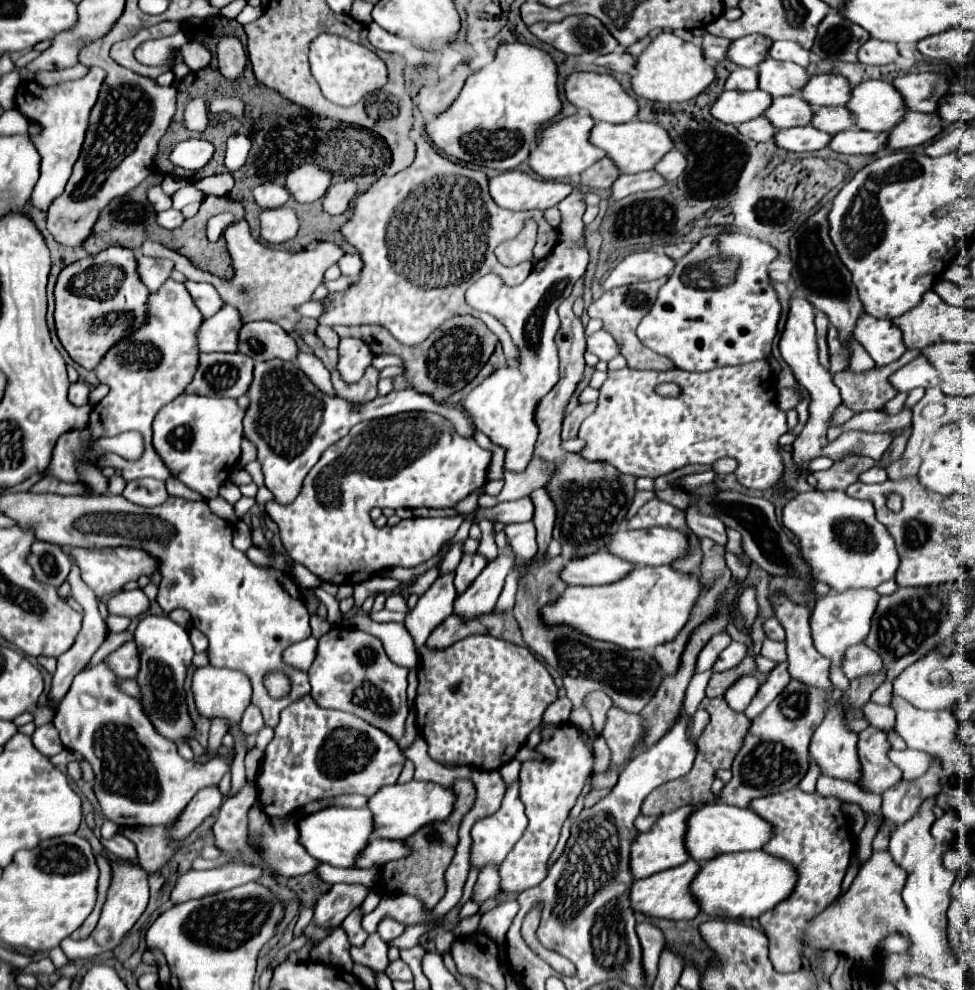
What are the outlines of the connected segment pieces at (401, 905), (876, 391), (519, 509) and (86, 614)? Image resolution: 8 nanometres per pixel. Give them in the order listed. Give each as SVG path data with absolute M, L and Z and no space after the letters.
M391 895L391 897L383 897L379 907L363 917L363 929L367 933L377 931L377 923L387 915L395 917L403 925L413 925L413 923L419 923L419 921L431 919L431 911L425 911L421 901L417 901L415 897L409 897L409 895L393 897Z
M919 349L905 351L899 361L893 361L883 367L873 367L869 371L855 373L851 369L835 373L833 381L841 389L841 399L845 407L851 411L871 411L871 409L883 409L883 405L897 395L897 391L889 385L889 375L901 369L903 365L911 363L915 357L919 357Z
M529 497L502 502L501 505L491 507L491 509L477 509L475 513L475 521L493 519L505 525L531 521L531 517L533 517L533 503L529 501Z
M73 563L71 573L69 573L69 583L71 583L71 589L73 589L73 599L83 607L83 629L79 631L73 647L71 647L69 651L65 651L63 655L57 657L57 671L55 671L55 675L53 675L53 685L51 685L51 693L49 693L49 697L55 701L55 707L57 707L57 701L61 701L61 697L67 693L73 677L87 665L87 661L91 659L91 655L101 647L101 643L103 643L105 637L107 637L107 625L105 625L105 619L99 615L96 596L94 592L81 581L79 569L77 569L75 563Z

